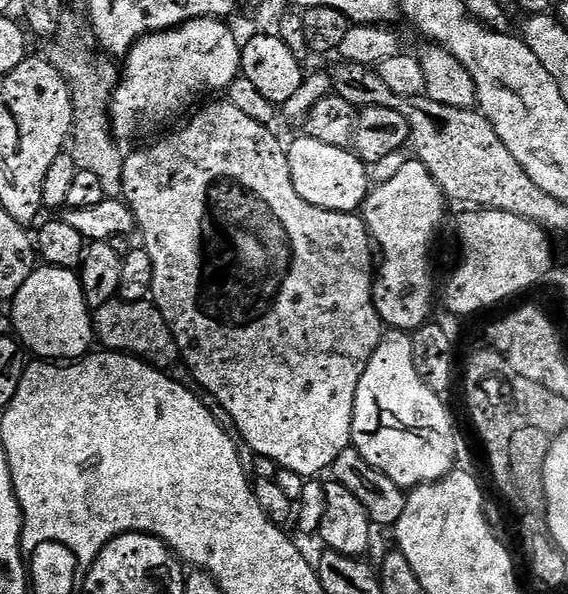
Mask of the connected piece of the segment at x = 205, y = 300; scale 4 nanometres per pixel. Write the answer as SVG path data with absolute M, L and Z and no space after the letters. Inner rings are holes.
M227 100L211 102L204 104L209 106L201 105L195 111L197 114L181 130L158 139L145 150L136 150L125 157L122 198L132 209L135 229L138 234L140 230L140 238L144 241L141 242L142 248L154 264L151 301L162 312L166 324L170 324L170 332L174 332L183 365L188 365L193 380L197 382L195 385L228 413L227 421L236 425L235 433L242 442L244 437L243 445L248 445L253 455L270 456L279 469L298 472L306 480L312 480L320 476L323 470L324 473L331 471L334 460L338 460L338 456L352 446L354 396L358 396L358 380L362 380L362 372L366 372L370 356L374 356L386 333L372 299L374 250L359 213L323 210L314 204L306 204L306 200L298 196L290 176L285 143L280 143L268 126L258 124L258 120L250 120L250 116L238 112L238 108Z

